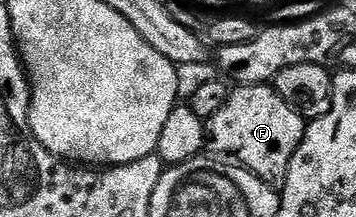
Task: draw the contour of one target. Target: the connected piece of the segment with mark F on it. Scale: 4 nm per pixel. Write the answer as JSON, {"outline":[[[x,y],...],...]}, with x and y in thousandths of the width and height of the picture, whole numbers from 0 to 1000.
{"outline":[[[767,392],[669,396],[649,410],[629,498],[579,562],[584,691],[593,714],[654,737],[758,857],[787,866],[803,843],[815,742],[831,682],[843,682],[862,576],[862,548],[809,498]]]}

